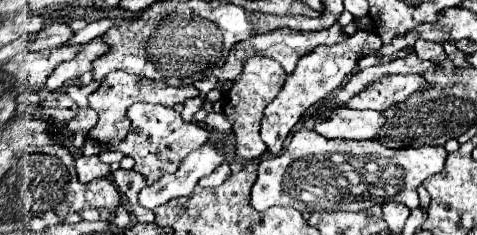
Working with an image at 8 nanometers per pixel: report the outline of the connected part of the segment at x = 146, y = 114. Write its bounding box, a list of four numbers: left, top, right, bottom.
[111,104,209,184]

